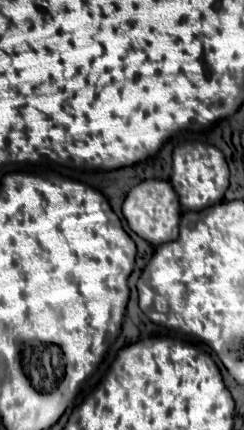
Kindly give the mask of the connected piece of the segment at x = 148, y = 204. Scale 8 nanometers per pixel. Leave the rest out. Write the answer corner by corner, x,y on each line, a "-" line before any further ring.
142,180
140,184
136,184
126,194
126,200
122,204
122,214
128,226
152,246
176,240
178,222
180,222
180,202
178,202
178,194
166,180

